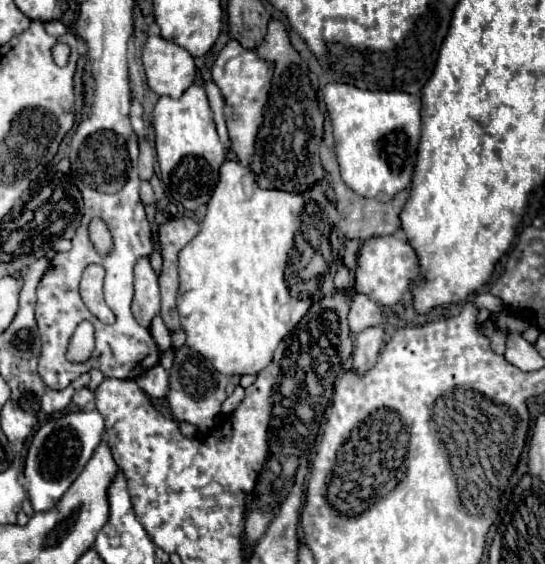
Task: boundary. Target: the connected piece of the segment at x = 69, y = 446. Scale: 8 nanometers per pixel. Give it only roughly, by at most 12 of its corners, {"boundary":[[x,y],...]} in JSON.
{"boundary":[[96,409],[50,419],[24,463],[34,511],[58,503],[102,441]]}

